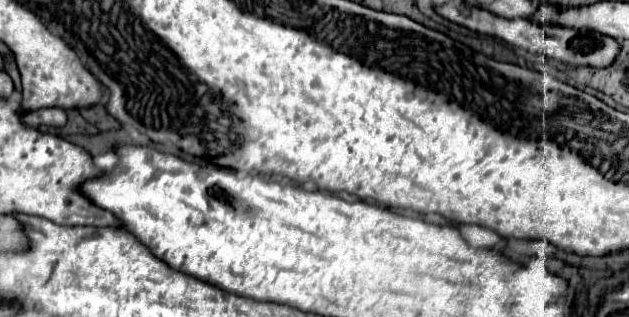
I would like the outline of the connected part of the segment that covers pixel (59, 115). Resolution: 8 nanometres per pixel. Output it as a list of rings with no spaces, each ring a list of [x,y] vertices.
[[[42,108],[40,114],[26,114],[24,116],[28,126],[54,126],[60,128],[66,124],[66,112],[60,108]]]

